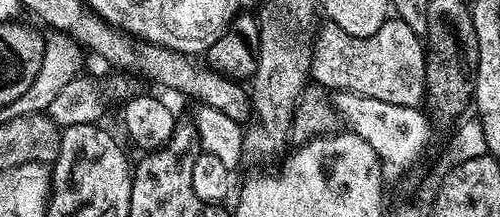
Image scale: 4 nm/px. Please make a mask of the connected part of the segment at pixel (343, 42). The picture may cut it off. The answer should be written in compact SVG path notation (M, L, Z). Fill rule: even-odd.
M398 17L388 18L372 36L351 36L340 25L324 22L314 37L310 78L316 84L336 91L352 91L392 105L418 108L424 102L426 89L426 50L420 49L421 37ZM395 51L403 56L395 63Z

